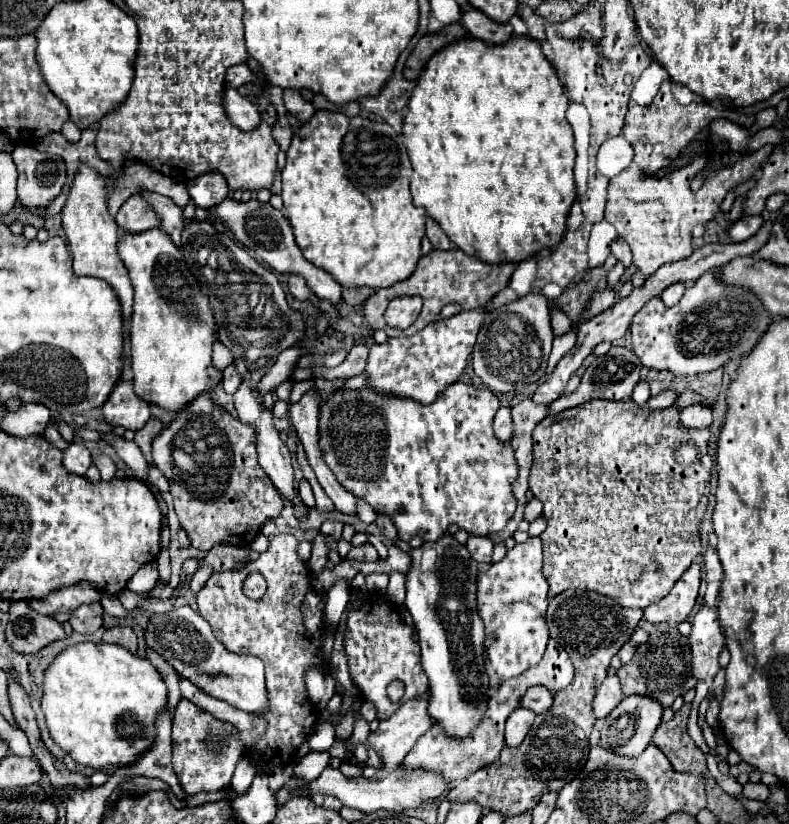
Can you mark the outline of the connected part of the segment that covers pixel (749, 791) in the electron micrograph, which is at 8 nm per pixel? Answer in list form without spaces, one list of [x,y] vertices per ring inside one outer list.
[[[747,782],[743,786],[743,796],[749,798],[749,800],[759,800],[759,802],[767,802],[767,796],[769,796],[769,788],[765,784],[751,784]]]

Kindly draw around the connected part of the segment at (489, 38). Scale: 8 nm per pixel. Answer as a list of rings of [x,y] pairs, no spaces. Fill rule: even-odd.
[[[479,10],[463,12],[461,24],[469,30],[471,36],[475,36],[477,40],[489,42],[489,44],[501,44],[501,42],[505,42],[505,40],[515,36],[511,24],[497,24],[497,22],[493,22],[491,18],[487,18]]]

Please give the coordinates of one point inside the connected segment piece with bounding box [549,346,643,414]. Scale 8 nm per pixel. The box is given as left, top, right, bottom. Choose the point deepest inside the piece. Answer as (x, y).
(612, 377)

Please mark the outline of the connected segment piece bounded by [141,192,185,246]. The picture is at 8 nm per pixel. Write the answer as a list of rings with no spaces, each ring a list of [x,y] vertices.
[[[141,192],[141,194],[149,200],[149,204],[159,214],[161,228],[169,234],[169,238],[173,240],[173,244],[181,246],[181,234],[183,234],[183,228],[185,228],[183,210],[177,204],[173,204],[173,200],[165,198],[161,194],[155,194],[155,192]]]

